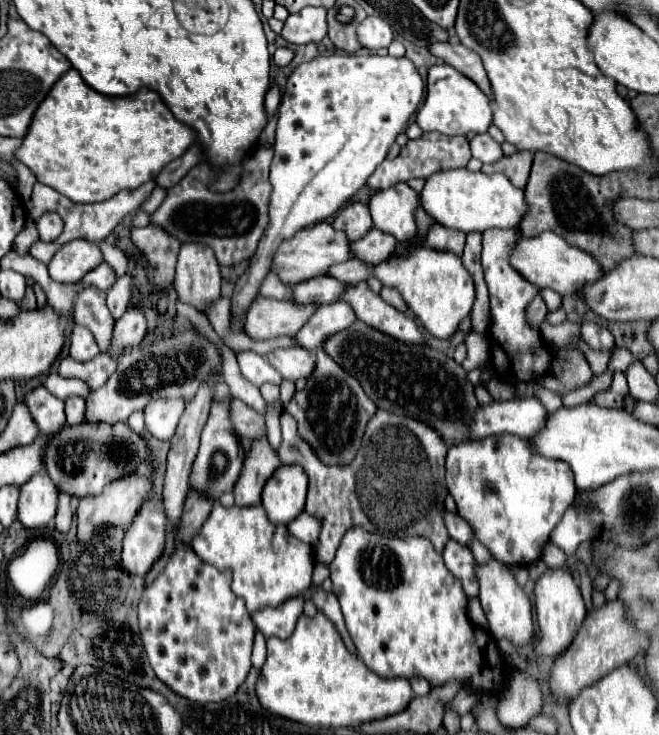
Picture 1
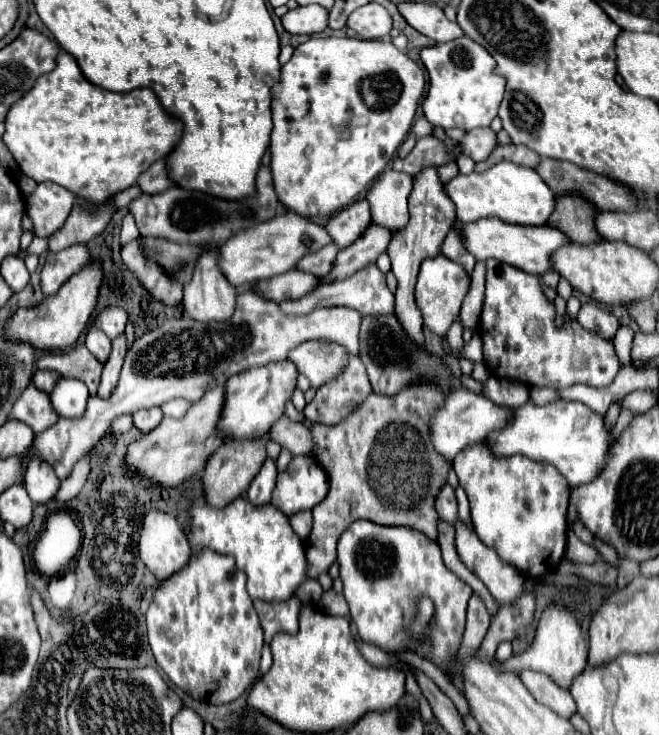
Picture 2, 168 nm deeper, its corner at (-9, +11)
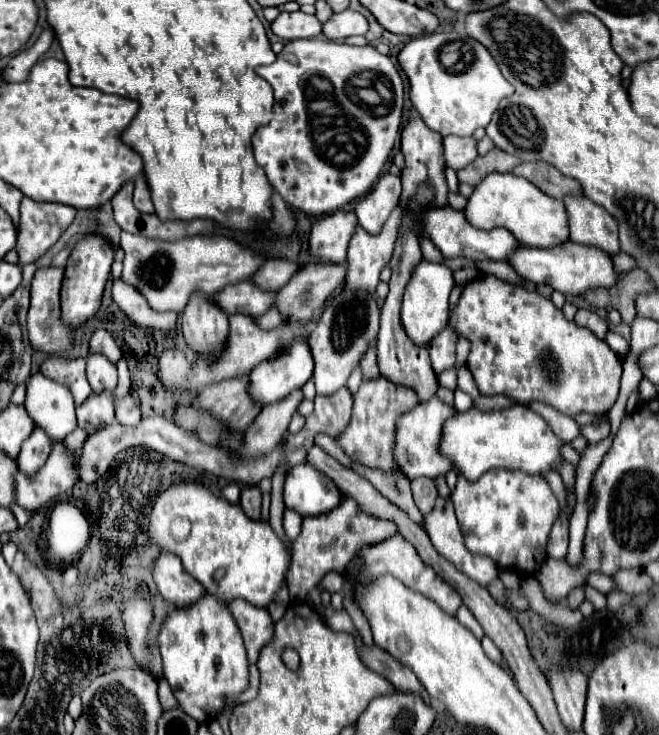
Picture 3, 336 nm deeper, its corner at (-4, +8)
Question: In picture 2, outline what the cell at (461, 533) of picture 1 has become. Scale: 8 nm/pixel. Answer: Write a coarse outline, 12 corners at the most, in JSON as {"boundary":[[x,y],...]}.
{"boundary":[[445,484],[437,498],[437,516],[449,524],[457,520],[453,488]]}

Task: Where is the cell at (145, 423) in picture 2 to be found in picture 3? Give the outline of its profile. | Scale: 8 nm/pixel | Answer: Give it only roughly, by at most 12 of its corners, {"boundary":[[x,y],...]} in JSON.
{"boundary":[[132,397],[114,401],[116,419],[126,427],[136,427],[142,413]]}

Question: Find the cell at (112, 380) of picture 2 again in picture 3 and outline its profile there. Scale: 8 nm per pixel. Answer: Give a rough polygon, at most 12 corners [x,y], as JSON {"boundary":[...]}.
{"boundary":[[114,393],[90,395],[76,407],[90,433],[114,421]]}

